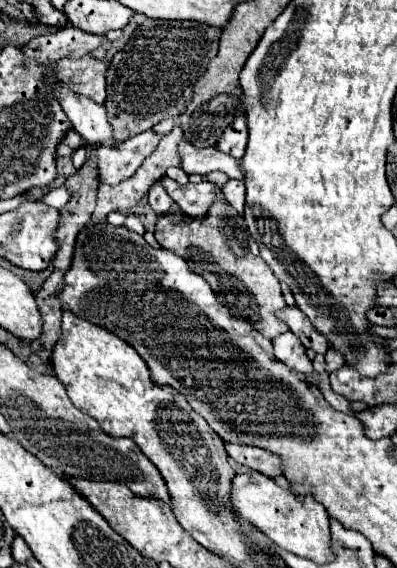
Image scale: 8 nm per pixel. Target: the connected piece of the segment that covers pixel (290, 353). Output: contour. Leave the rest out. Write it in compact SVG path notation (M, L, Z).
M292 332L280 334L278 338L272 340L272 344L274 354L280 362L284 362L286 366L290 366L302 374L308 374L308 376L314 374L314 368L306 354L304 344Z

